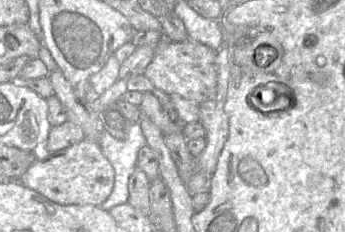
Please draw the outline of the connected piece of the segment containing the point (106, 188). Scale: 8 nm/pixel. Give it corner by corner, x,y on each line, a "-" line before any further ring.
85,137
69,148
53,153
40,153
19,182
59,205
100,206
113,191
115,171
102,153
98,141

